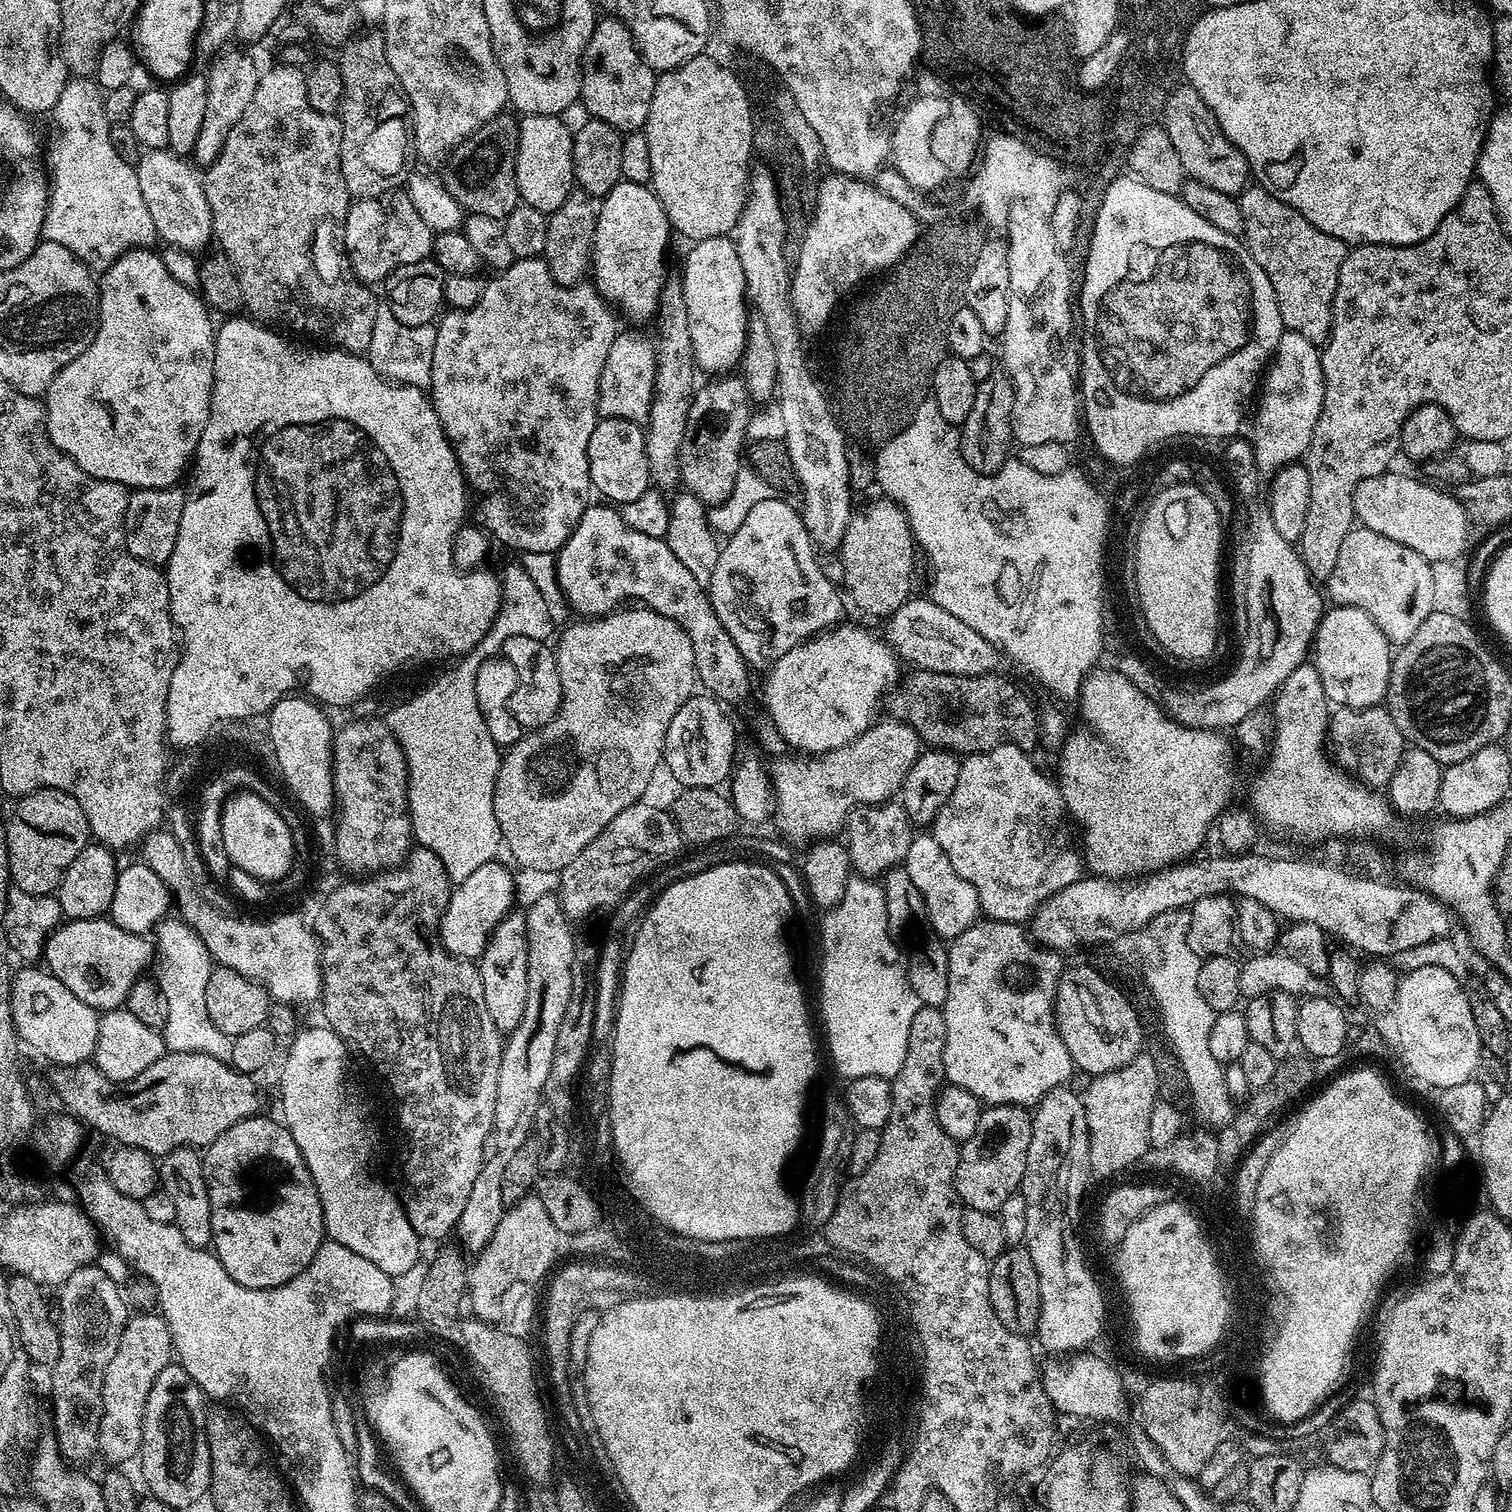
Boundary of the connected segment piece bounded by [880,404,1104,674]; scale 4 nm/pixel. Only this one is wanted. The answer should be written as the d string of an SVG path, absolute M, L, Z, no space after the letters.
M932 404L921 408L912 426L900 436L899 440L894 440L892 444L888 445L888 448L884 449L883 455L880 456L880 479L883 480L885 488L889 488L889 491L896 493L896 496L899 496L901 500L907 501L908 508L911 508L908 521L912 525L914 538L919 547L923 551L925 548L928 551L929 558L940 567L936 572L936 580L940 584L934 585L932 592L930 592L930 598L935 604L942 606L942 610L950 610L950 614L954 614L954 618L966 622L966 626L970 626L970 630L978 630L978 634L982 634L982 638L986 638L995 648L1000 649L1005 657L1010 656L1016 663L1021 664L1025 673L1030 674L1033 668L1088 668L1093 657L1096 656L1097 644L1100 644L1100 546L1104 530L1104 504L1101 503L1100 497L1096 496L1092 488L1085 484L1084 479L1078 478L1076 472L1067 472L1067 475L1055 477L1041 476L1038 470L1030 470L1030 466L1026 466L1018 458L1009 458L993 476L982 476L968 465L966 458L960 453L959 431L950 422L946 422L946 418L942 418L938 408L933 408Z

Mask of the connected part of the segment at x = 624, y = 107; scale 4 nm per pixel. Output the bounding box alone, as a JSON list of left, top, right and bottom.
[580,18,657,134]

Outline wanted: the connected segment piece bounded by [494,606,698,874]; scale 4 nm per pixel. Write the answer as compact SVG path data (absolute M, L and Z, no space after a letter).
M628 606L623 610L612 611L608 615L584 618L579 622L581 624L572 624L561 634L560 645L555 645L554 648L562 686L562 698L556 716L548 724L521 735L520 740L503 753L494 786L494 818L498 818L503 847L506 852L508 848L509 854L522 867L529 868L532 872L560 873L563 868L570 866L570 862L574 862L574 858L578 858L578 854L582 854L582 850L586 850L586 846L590 846L590 842L594 842L594 838L598 838L598 834L602 834L602 830L610 821L618 818L622 810L626 810L626 806L637 803L643 797L640 795L647 790L656 767L661 767L664 739L671 719L698 688L694 666L694 646L690 642L687 630L678 622L653 612L647 606Z

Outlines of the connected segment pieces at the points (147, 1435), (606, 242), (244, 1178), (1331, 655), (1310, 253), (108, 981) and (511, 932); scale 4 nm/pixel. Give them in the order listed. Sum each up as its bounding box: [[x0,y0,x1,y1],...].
[[138,1362,212,1510],[590,179,674,320],[206,1114,326,1288],[1314,606,1393,710],[1238,187,1349,345],[43,918,154,1013],[478,910,528,1034]]

